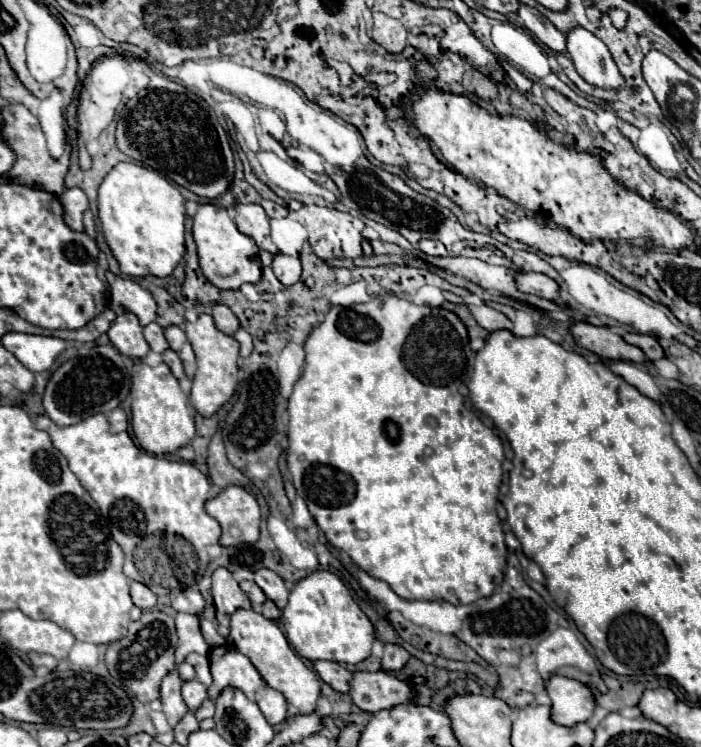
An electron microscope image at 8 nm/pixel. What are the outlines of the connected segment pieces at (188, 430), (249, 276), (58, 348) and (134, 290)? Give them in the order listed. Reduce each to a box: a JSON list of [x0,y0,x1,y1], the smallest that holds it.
[[130,361,196,455],[192,205,262,289],[2,333,66,373],[106,271,156,325]]

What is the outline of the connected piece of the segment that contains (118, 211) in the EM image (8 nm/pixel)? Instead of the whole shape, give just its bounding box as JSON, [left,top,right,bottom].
[98,163,186,277]

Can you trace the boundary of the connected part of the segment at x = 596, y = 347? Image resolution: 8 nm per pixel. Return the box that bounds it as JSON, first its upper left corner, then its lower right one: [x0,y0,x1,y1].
[570,321,644,363]

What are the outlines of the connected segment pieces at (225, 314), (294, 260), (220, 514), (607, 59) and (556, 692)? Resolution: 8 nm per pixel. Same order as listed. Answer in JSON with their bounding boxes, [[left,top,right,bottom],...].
[[212,305,240,335],[272,253,302,287],[206,485,260,547],[566,27,624,89],[546,675,596,725]]

